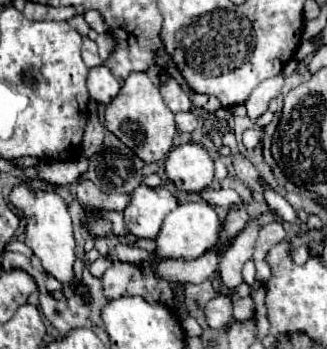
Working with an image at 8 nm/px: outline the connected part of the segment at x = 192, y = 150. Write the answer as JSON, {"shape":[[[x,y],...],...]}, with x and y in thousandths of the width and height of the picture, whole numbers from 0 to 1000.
{"shape":[[[544,413],[508,453],[508,504],[550,544],[618,550],[654,516],[654,464],[612,413]]]}

